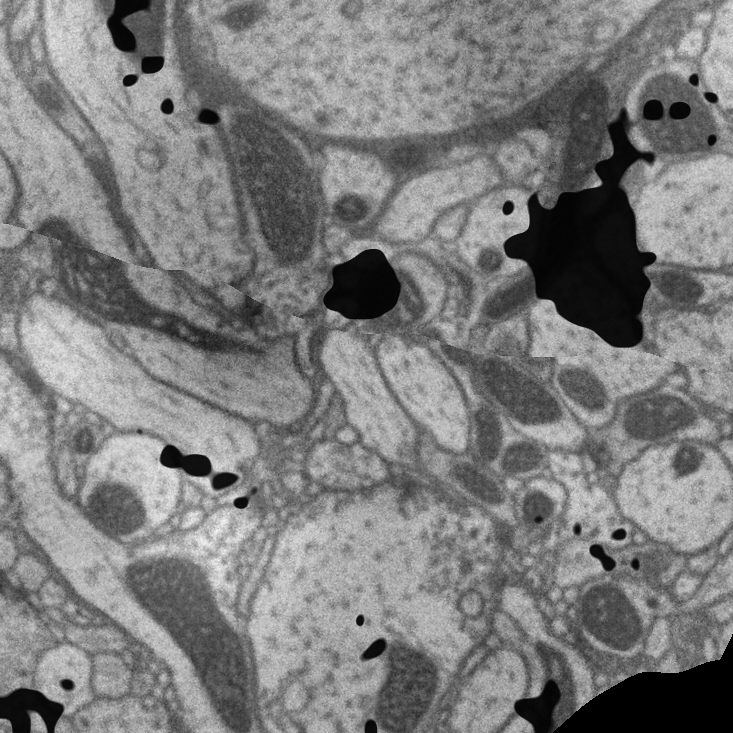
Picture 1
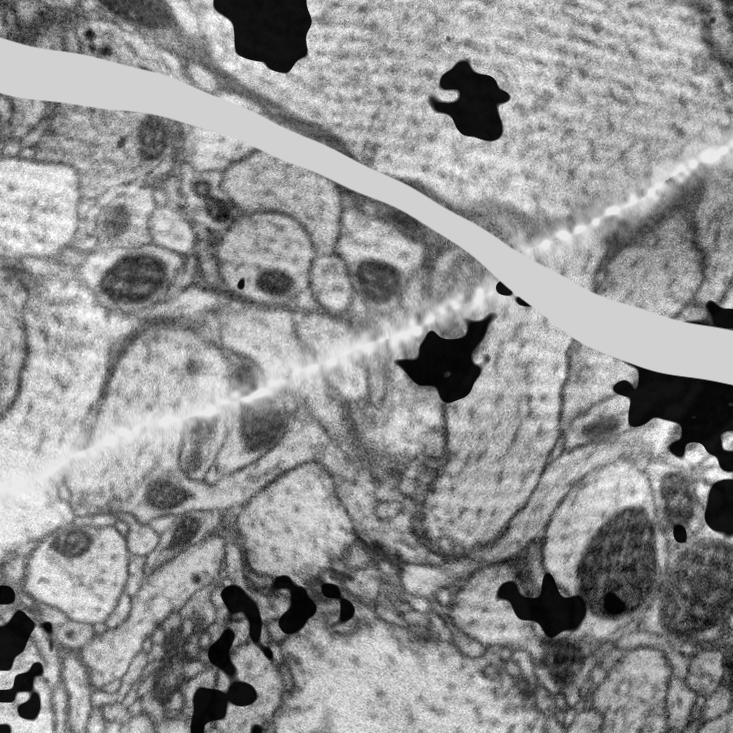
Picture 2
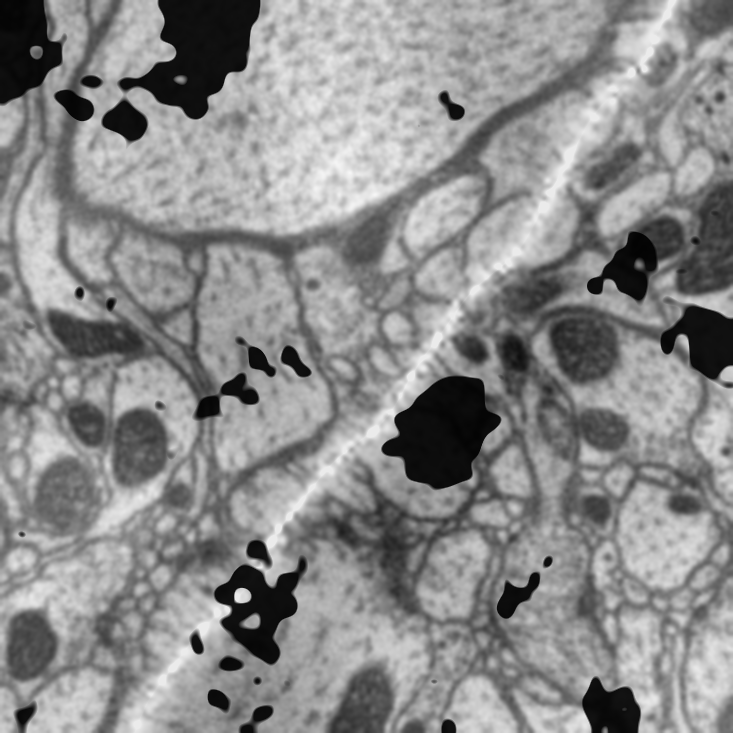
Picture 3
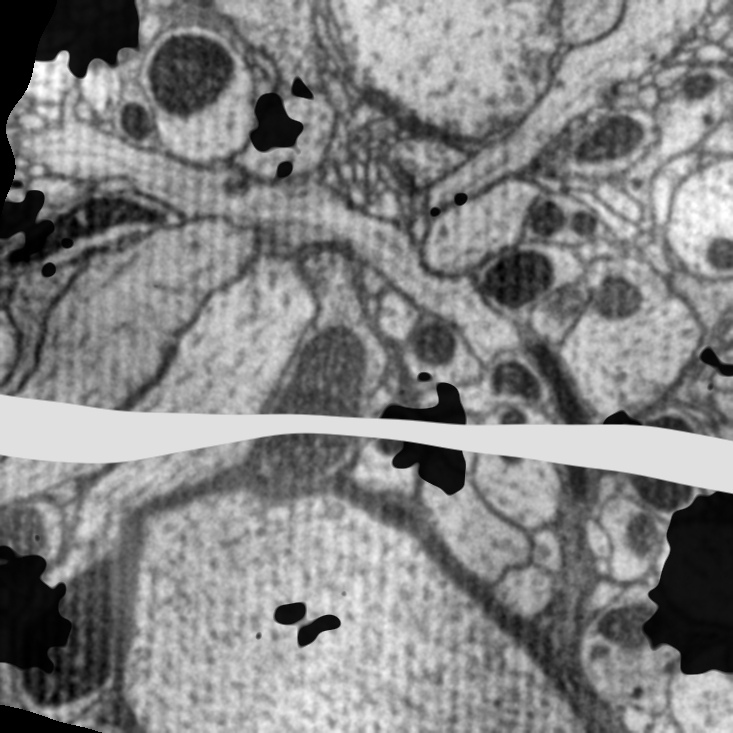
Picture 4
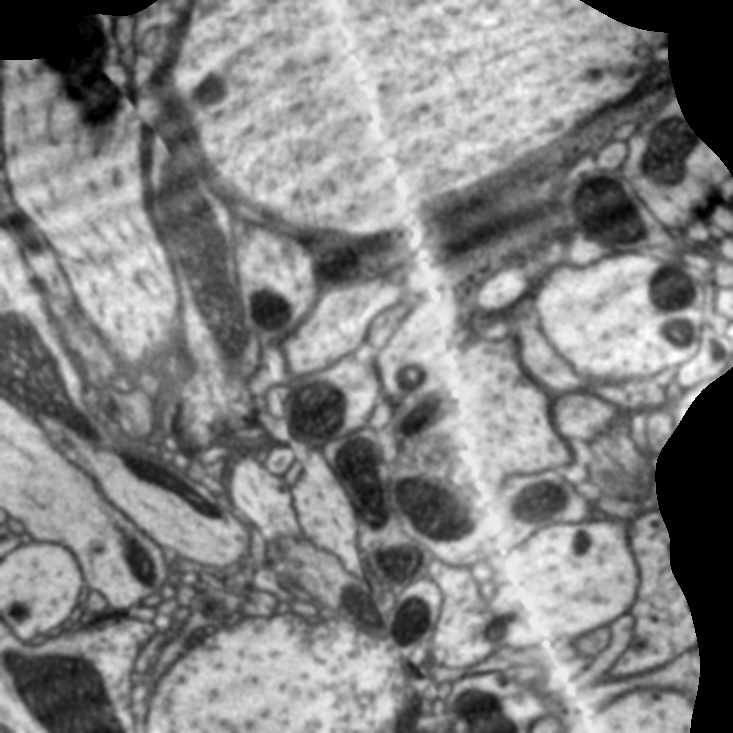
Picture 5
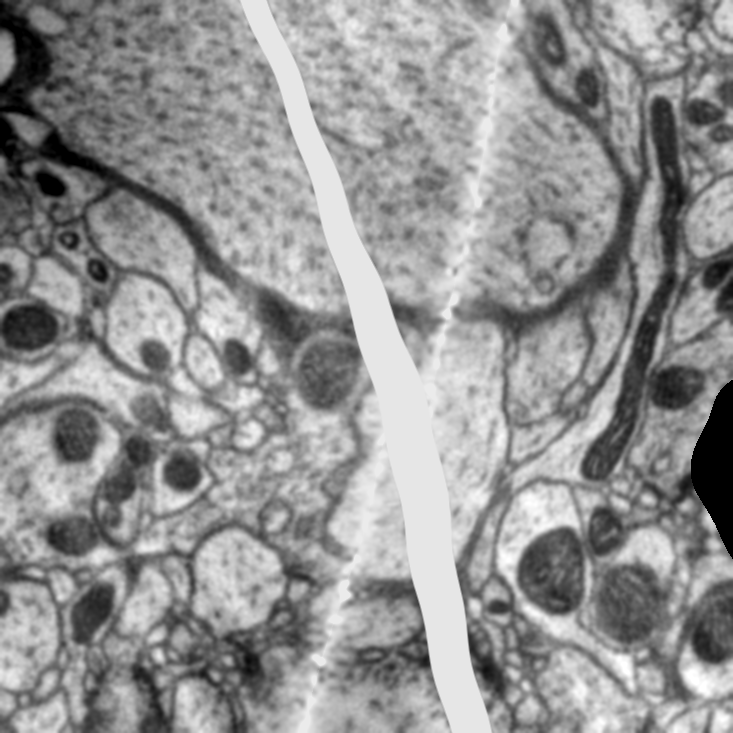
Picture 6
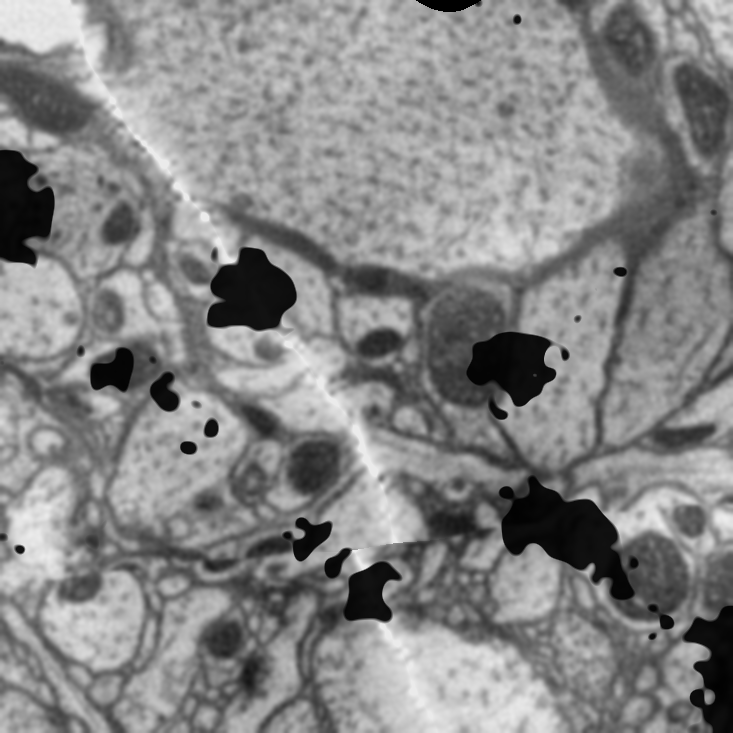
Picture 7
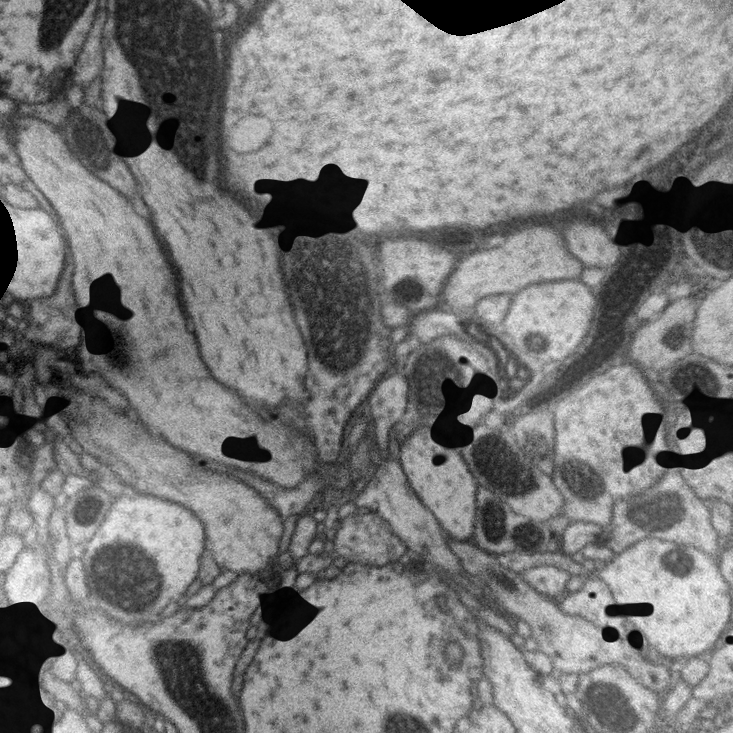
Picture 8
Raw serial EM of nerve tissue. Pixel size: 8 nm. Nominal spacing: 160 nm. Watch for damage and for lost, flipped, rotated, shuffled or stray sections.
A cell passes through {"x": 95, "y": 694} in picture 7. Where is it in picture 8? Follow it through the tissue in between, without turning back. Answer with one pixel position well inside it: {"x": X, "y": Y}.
{"x": 573, "y": 644}

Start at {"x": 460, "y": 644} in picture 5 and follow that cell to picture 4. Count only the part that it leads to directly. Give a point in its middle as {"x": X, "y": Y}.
{"x": 664, "y": 184}

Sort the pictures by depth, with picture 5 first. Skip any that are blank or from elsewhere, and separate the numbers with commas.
5, 1, 8, 4, 7, 2, 6, 3

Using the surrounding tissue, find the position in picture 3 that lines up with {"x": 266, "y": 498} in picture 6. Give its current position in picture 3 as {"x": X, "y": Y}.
{"x": 379, "y": 388}

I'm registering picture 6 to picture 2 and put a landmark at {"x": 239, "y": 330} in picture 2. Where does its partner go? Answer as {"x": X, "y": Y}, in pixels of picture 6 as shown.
{"x": 122, "y": 399}

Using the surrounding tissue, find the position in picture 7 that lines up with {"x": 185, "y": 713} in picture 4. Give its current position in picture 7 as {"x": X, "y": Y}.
{"x": 496, "y": 27}

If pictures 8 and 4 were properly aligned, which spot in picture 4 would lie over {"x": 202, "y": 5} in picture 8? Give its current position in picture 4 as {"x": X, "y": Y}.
{"x": 95, "y": 700}

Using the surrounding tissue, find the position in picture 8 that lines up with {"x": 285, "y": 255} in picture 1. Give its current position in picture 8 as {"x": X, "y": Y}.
{"x": 331, "y": 333}

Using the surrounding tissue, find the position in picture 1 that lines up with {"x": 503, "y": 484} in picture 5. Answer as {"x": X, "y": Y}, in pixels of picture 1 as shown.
{"x": 616, "y": 400}

